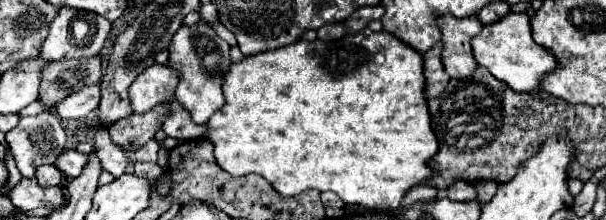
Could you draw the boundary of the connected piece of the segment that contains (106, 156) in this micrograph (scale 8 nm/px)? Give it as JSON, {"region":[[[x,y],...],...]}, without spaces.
{"region":[[[101,122],[95,132],[93,132],[93,140],[95,140],[95,154],[103,166],[103,170],[111,172],[115,178],[125,174],[127,168],[127,158],[125,152],[111,142],[109,138],[109,128]]]}

